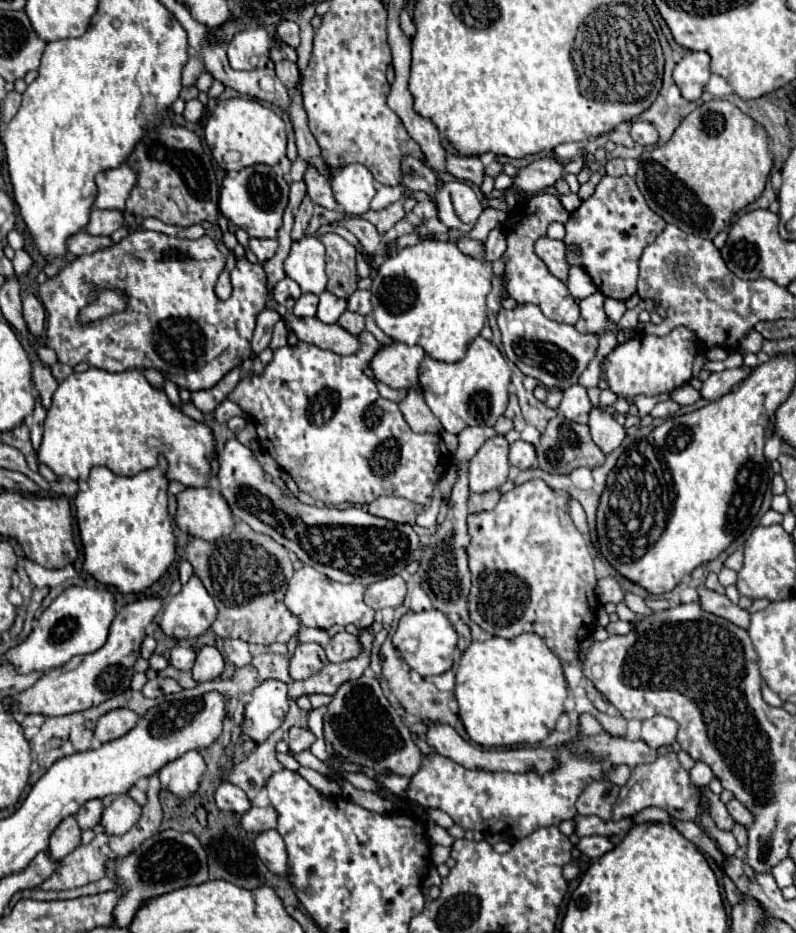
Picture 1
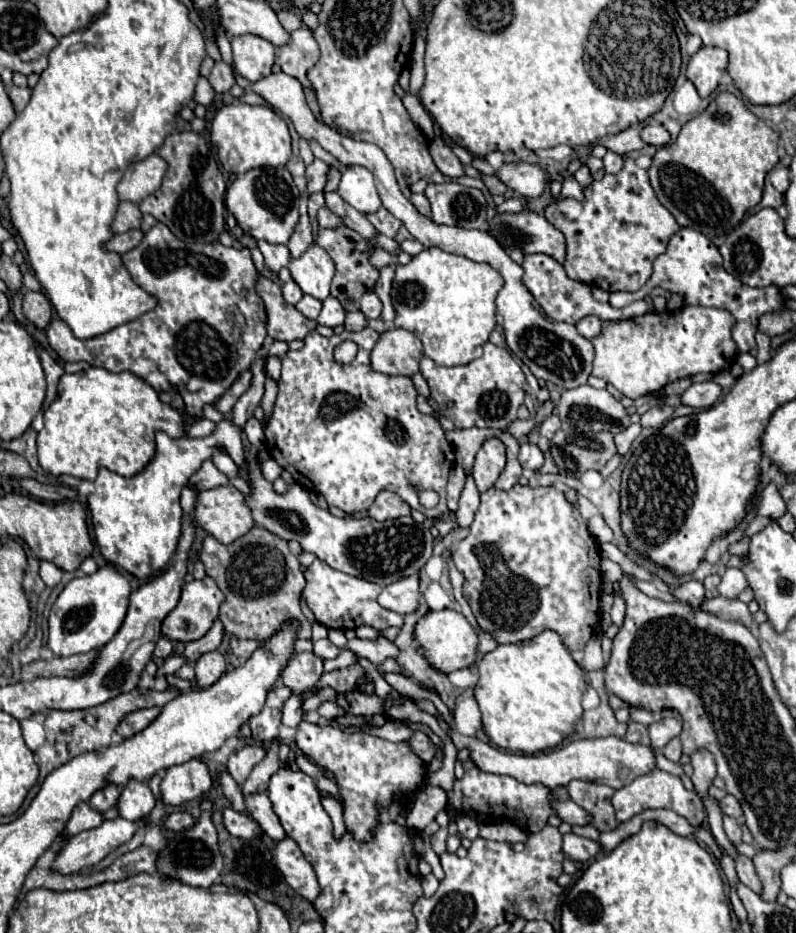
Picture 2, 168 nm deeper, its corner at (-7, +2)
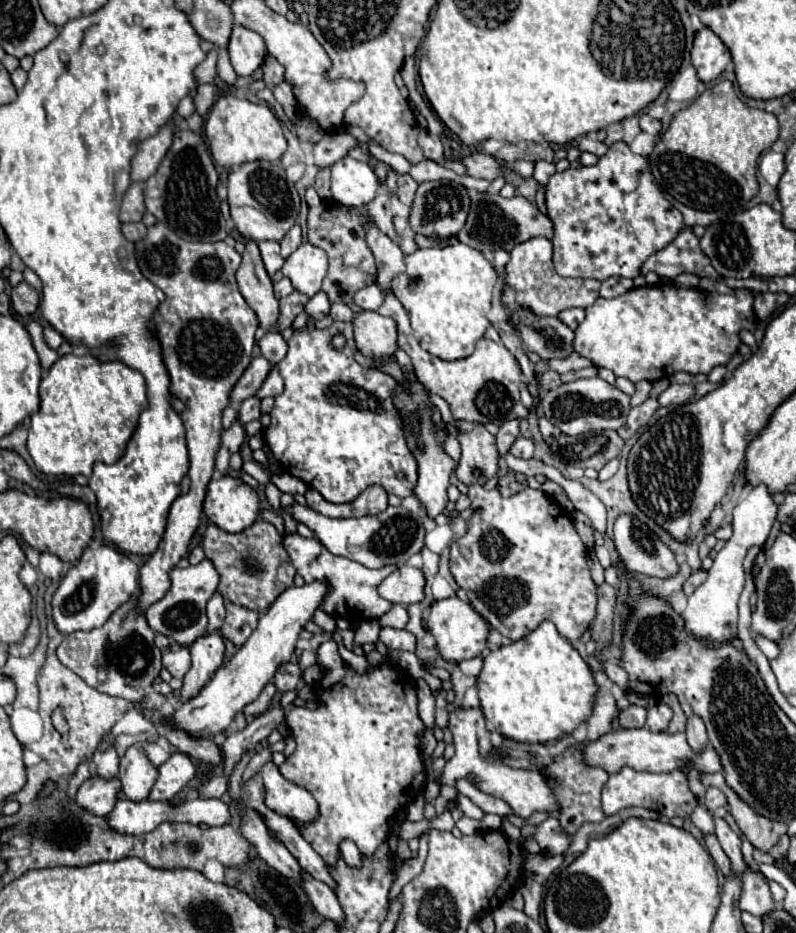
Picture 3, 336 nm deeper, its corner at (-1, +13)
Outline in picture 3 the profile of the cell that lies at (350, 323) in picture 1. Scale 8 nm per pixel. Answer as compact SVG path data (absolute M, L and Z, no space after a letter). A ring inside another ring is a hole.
M332 304L330 308L330 316L334 320L342 320L342 322L350 322L354 318L354 312L346 306L346 304Z

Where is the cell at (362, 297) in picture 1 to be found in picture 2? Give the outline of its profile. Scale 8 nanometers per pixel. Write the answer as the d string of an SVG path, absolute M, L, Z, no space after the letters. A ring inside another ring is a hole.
M368 291L368 293L360 299L360 311L362 311L368 319L380 317L380 313L382 313L382 302L376 297L374 291Z

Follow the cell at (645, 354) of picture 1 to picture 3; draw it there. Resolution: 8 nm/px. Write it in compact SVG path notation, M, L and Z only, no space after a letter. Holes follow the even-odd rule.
M656 284L656 286L642 286L642 288L632 288L628 290L626 294L618 296L618 298L612 298L612 300L604 300L604 298L598 298L592 306L586 308L586 318L584 322L574 330L576 334L576 340L574 340L574 350L588 358L596 368L608 368L612 370L616 376L622 376L622 378L628 378L630 382L640 382L640 380L648 380L648 382L654 382L654 380L660 380L660 378L668 378L672 376L672 372L678 372L678 370L686 370L686 372L692 372L692 374L708 374L712 368L720 366L720 364L726 364L738 350L740 346L740 338L738 338L738 332L742 328L746 330L754 330L756 328L756 314L752 310L752 294L748 290L736 290L734 294L702 294L700 296L700 290L698 288L674 288L674 286L668 286L668 284Z

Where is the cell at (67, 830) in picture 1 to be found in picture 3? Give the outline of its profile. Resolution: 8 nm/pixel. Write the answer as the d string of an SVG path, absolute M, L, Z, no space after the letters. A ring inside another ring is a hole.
M92 776L86 780L76 794L76 804L84 810L90 810L90 814L106 816L114 804L116 804L116 792L120 790L118 778L112 780L102 780L98 776Z

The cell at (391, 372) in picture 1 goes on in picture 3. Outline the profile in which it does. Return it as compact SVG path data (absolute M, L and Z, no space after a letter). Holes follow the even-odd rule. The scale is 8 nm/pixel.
M364 310L358 312L352 322L356 346L364 356L394 356L394 352L398 350L398 330L392 318Z

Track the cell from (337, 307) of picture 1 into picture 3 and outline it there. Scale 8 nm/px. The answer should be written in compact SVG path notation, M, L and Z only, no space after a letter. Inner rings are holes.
M318 292L316 296L312 296L310 298L310 302L306 304L306 312L310 314L310 318L316 318L316 320L322 320L324 316L328 316L330 314L330 298L326 298L326 292Z

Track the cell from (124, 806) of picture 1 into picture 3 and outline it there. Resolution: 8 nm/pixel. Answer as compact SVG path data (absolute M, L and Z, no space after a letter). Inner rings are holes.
M130 746L126 754L120 758L118 778L122 782L122 792L132 800L140 802L148 798L150 788L154 786L158 770L150 764L144 750L138 746Z

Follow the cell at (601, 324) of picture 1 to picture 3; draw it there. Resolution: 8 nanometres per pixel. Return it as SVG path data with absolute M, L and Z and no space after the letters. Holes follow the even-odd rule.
M570 308L570 310L562 310L560 314L558 314L558 318L564 322L564 324L568 324L572 330L582 322L582 318L584 318L584 310L582 308Z

